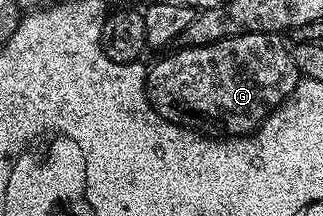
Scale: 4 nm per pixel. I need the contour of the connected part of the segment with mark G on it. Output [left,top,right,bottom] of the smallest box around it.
[145,34,301,136]

